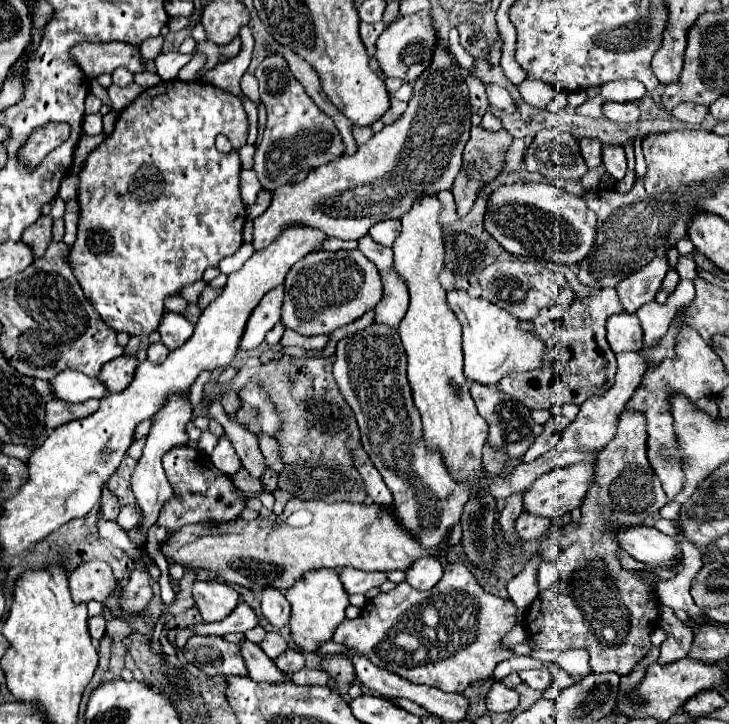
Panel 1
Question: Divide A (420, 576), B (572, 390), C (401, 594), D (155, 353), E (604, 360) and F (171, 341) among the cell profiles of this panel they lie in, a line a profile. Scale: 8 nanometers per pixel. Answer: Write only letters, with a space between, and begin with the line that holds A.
A
B E
C
D
F

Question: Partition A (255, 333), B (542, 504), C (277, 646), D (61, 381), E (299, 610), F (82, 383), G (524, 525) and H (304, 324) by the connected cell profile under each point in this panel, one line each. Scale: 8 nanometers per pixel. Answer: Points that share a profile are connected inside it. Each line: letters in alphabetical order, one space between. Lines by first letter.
A
B
C
D F
E
G
H

